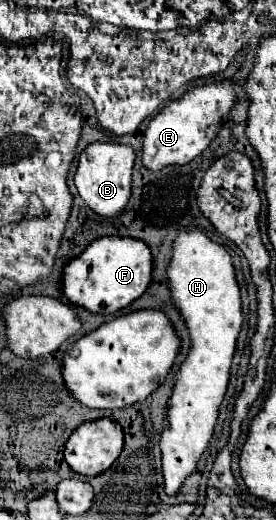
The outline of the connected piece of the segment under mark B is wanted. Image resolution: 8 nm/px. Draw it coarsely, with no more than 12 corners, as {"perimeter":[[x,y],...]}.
{"perimeter":[[90,143],[74,175],[100,217],[130,199],[134,149]]}

